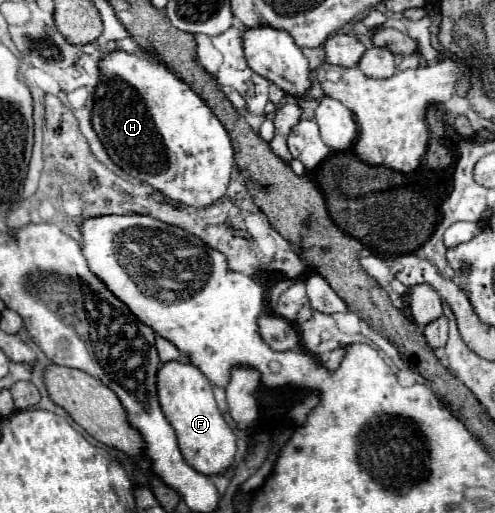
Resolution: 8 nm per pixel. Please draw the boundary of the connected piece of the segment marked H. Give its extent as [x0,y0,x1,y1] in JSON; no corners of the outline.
[92,50,234,208]

